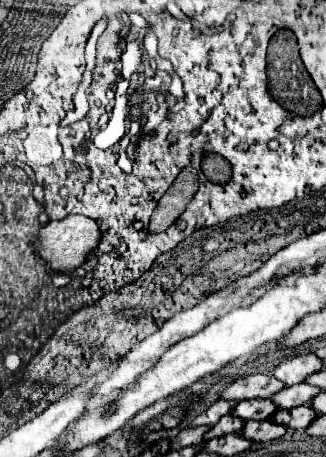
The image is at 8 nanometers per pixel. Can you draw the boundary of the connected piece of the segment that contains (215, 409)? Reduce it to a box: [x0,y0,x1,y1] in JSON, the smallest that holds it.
[191,400,235,426]

